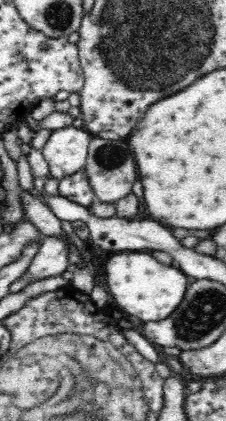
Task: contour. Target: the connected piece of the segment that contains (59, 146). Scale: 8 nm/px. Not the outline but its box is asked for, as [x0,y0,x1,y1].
[41,125,94,180]

